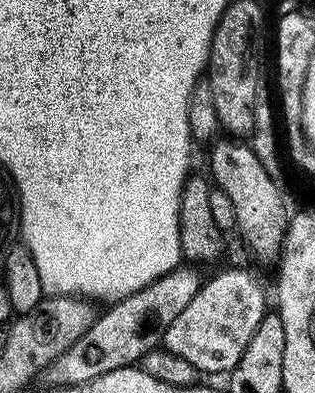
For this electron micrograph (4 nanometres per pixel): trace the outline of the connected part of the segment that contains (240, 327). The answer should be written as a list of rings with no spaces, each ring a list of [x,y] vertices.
[[[222,270],[215,278],[207,277],[203,281],[184,312],[168,325],[164,348],[188,360],[203,375],[229,375],[240,364],[248,340],[260,328],[260,320],[266,313],[266,290],[252,271]]]

